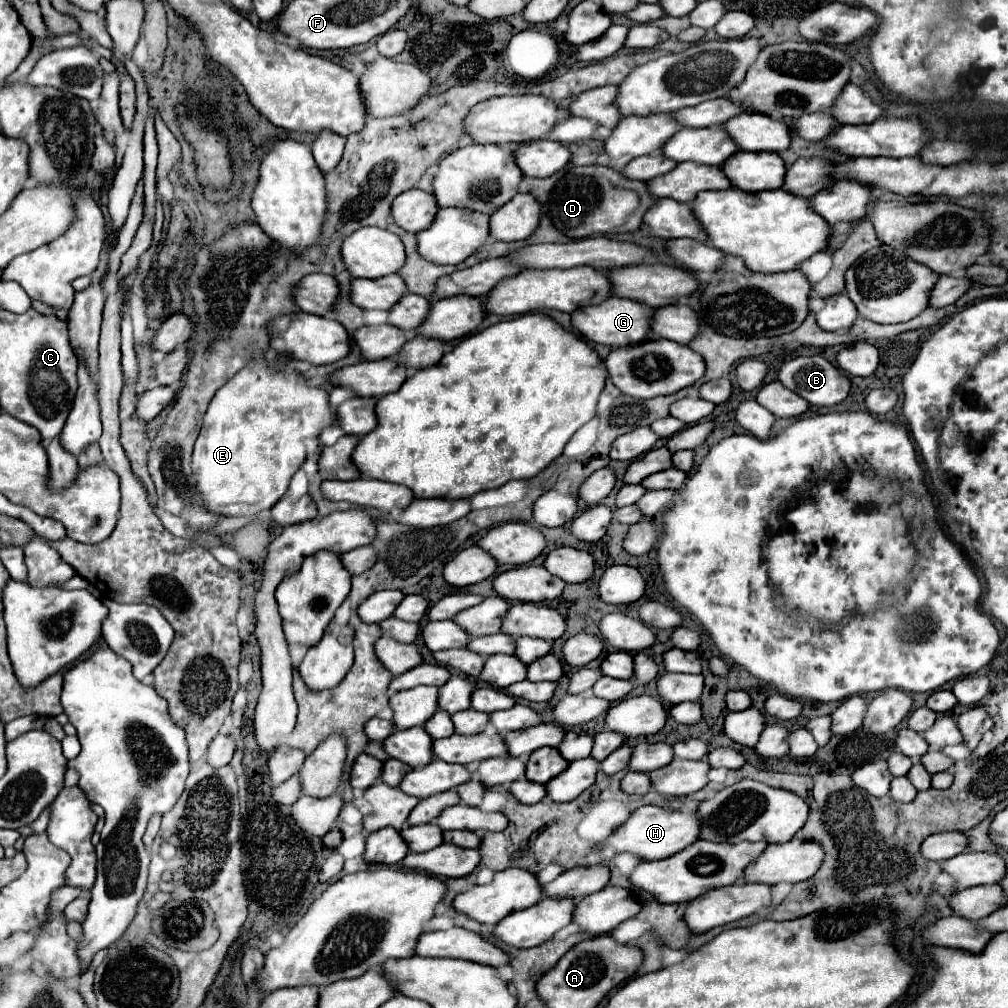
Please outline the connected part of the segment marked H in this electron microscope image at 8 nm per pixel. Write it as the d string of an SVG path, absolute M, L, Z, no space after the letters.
M645 805L635 809L629 815L629 819L615 829L613 835L609 835L605 841L599 843L599 847L613 847L617 853L633 853L645 861L655 861L675 855L695 839L697 839L697 819L693 819L693 813L687 815L679 811L667 811L655 805Z

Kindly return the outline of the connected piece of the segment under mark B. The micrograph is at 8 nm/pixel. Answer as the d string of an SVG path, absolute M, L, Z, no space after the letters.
M813 355L813 357L795 357L791 361L785 361L777 373L777 379L791 389L793 393L797 393L799 397L803 397L805 401L809 401L811 405L817 407L833 407L837 403L841 403L851 389L849 377L837 369L835 365L831 365L827 359L823 359L821 355Z

